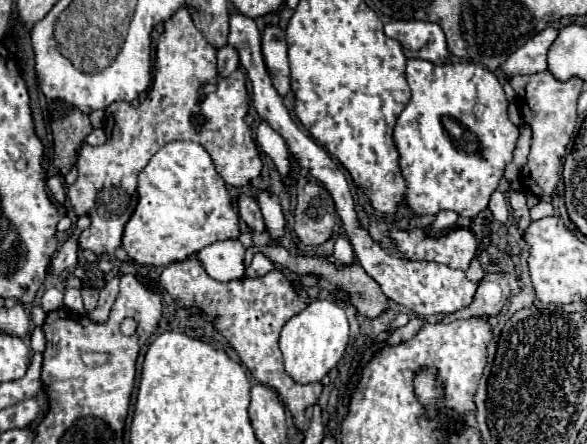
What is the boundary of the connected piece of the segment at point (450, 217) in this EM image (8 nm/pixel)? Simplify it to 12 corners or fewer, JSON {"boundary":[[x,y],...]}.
{"boundary":[[442,210],[436,214],[432,232],[440,234],[452,228],[458,214],[452,210]]}

